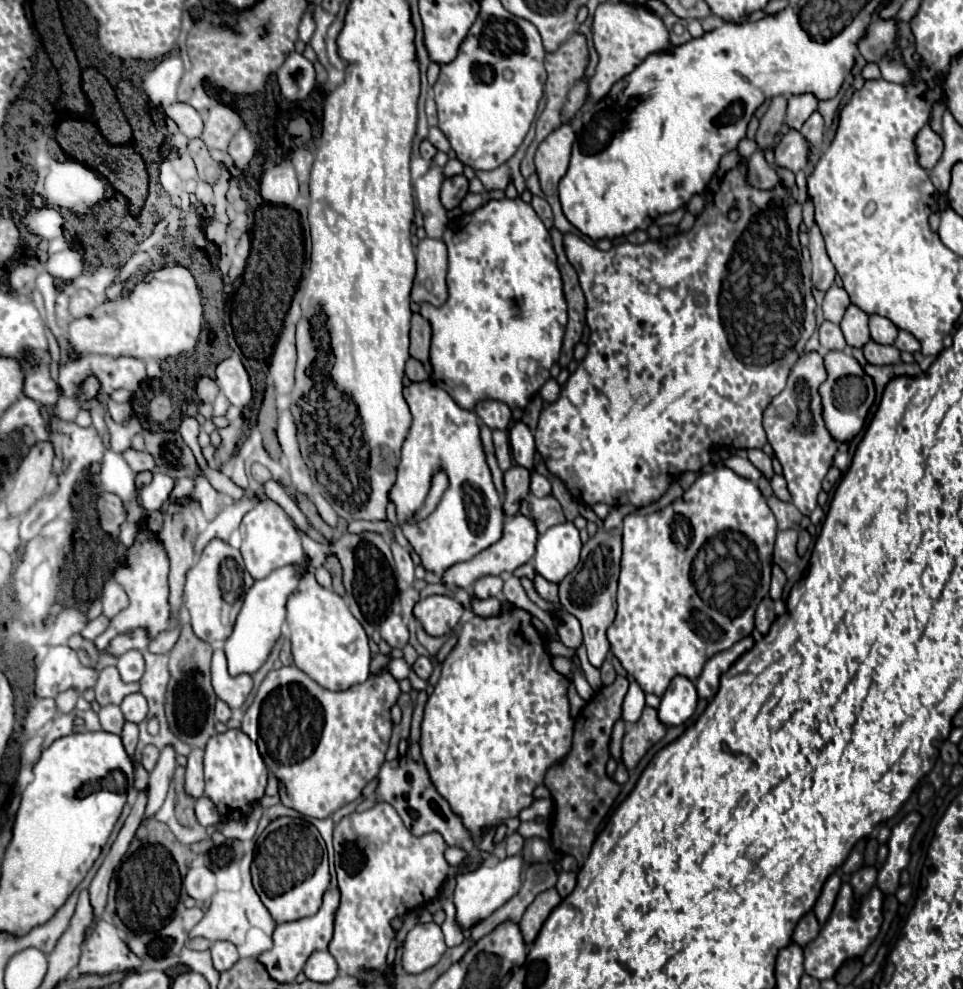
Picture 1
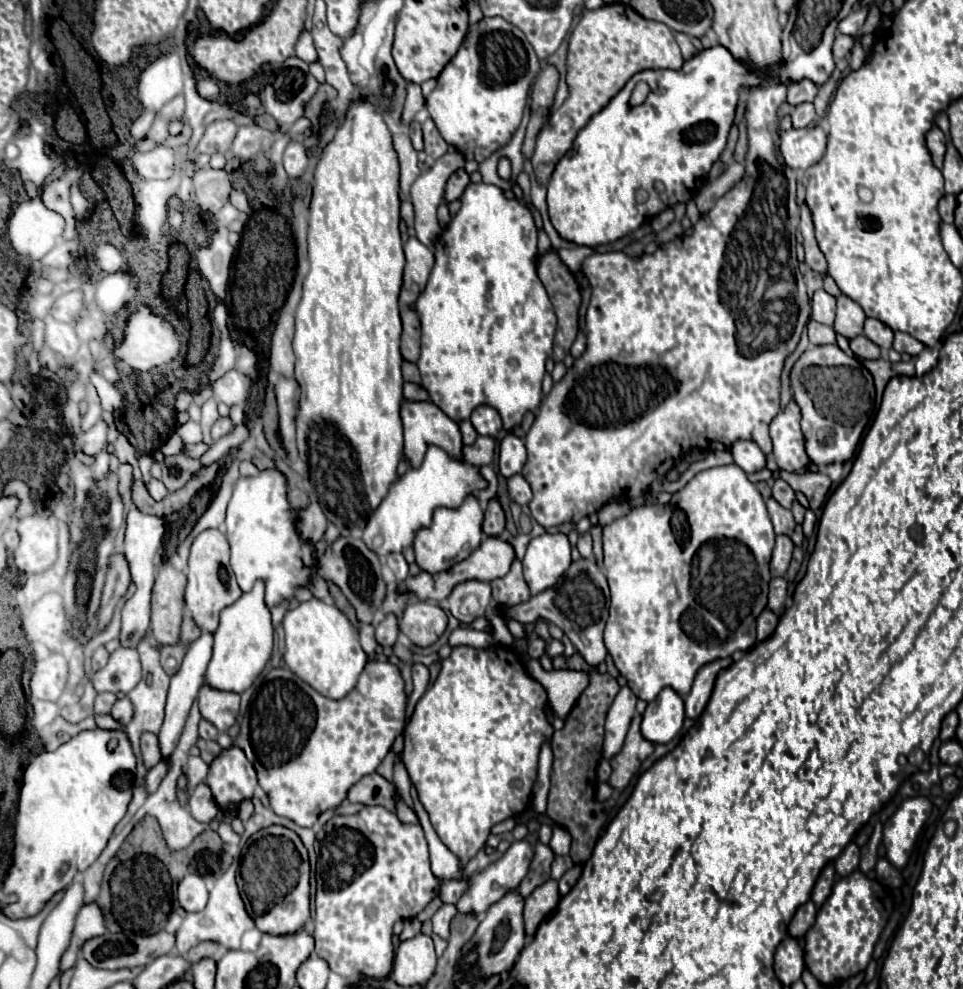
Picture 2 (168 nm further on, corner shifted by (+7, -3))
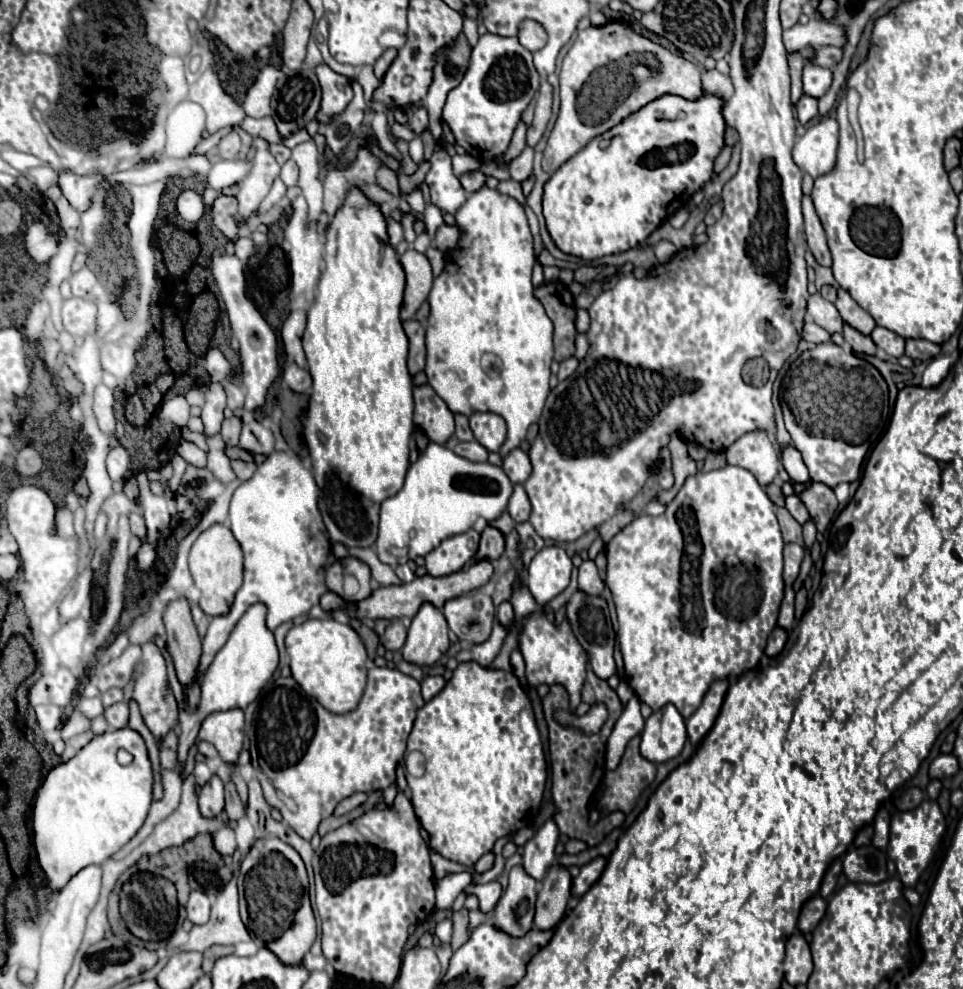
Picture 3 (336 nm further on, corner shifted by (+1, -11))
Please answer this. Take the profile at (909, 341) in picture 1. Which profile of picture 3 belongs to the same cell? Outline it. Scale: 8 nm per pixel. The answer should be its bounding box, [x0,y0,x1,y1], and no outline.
[905,340,941,360]

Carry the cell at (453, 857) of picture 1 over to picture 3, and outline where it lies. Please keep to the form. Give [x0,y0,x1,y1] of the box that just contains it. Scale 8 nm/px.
[407,662,547,866]

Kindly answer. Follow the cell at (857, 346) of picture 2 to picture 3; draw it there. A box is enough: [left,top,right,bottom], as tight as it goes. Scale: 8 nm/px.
[843,324,875,354]

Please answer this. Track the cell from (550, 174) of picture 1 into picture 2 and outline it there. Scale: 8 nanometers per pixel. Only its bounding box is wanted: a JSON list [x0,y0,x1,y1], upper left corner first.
[531,4,683,184]

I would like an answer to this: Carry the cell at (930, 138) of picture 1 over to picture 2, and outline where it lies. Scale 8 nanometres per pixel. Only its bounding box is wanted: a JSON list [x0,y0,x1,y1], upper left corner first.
[925,126,945,168]

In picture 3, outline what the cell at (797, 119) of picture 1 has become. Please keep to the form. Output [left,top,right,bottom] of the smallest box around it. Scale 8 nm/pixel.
[803,64,833,98]

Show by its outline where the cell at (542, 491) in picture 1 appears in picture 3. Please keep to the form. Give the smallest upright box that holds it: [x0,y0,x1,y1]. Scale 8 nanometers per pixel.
[507,484,531,524]

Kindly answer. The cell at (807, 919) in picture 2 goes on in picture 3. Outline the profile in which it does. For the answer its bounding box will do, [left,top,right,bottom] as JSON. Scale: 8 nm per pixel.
[799,894,827,934]

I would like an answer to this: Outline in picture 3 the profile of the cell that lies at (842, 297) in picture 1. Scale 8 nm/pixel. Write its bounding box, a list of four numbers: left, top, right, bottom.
[807,292,843,334]

